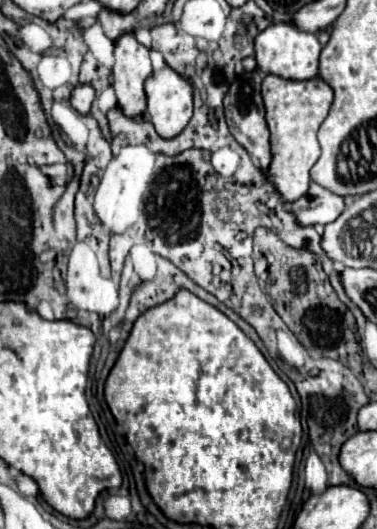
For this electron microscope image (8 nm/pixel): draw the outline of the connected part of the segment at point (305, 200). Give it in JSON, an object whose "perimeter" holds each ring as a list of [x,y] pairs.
{"perimeter":[[[311,184],[307,194],[301,196],[297,202],[293,202],[289,206],[295,214],[299,222],[305,222],[305,226],[315,226],[315,224],[329,224],[333,222],[345,208],[345,198],[319,186],[319,184]]]}

